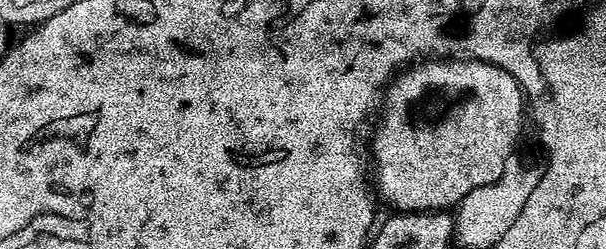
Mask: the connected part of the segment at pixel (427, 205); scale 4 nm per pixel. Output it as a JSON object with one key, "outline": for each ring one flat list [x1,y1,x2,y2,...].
{"outline":[[431,58,425,62,415,62,405,70,399,71,391,79,384,92,384,103,380,108,382,121,374,132,374,164,372,160,372,184,377,195,386,204,394,207,395,213,404,212,440,212,457,209,458,204,476,186,488,186,504,174,504,166,515,155,514,147,518,144,518,135,522,132,522,100,524,93,518,84,500,66,489,64,487,60,456,60,453,58]]}

